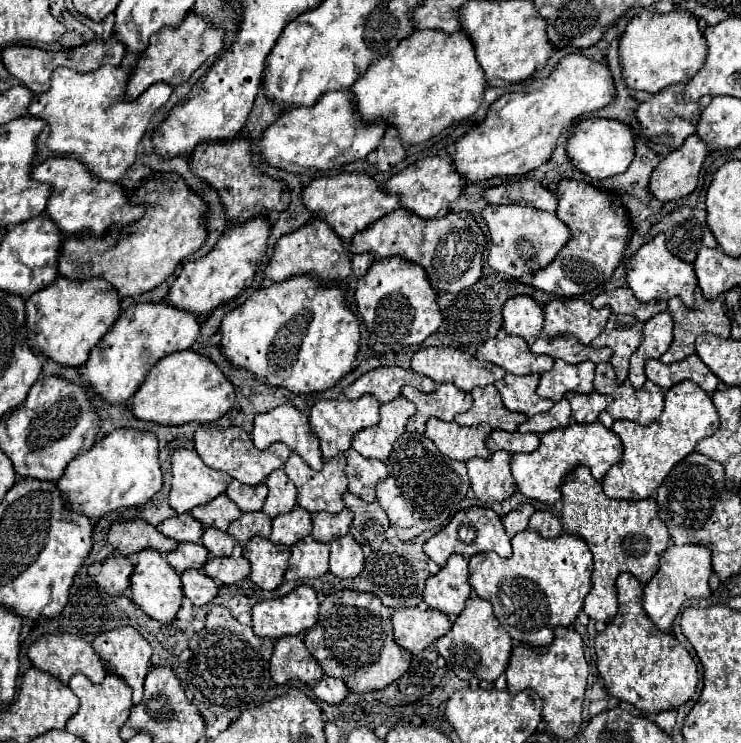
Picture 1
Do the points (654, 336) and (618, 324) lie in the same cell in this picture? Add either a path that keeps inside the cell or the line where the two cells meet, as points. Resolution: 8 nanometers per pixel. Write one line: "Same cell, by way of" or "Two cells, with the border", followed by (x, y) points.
Two cells, with the border (628, 379), (631, 355), (633, 355), (633, 353), (637, 351), (639, 345), (641, 345), (644, 339), (644, 322)

